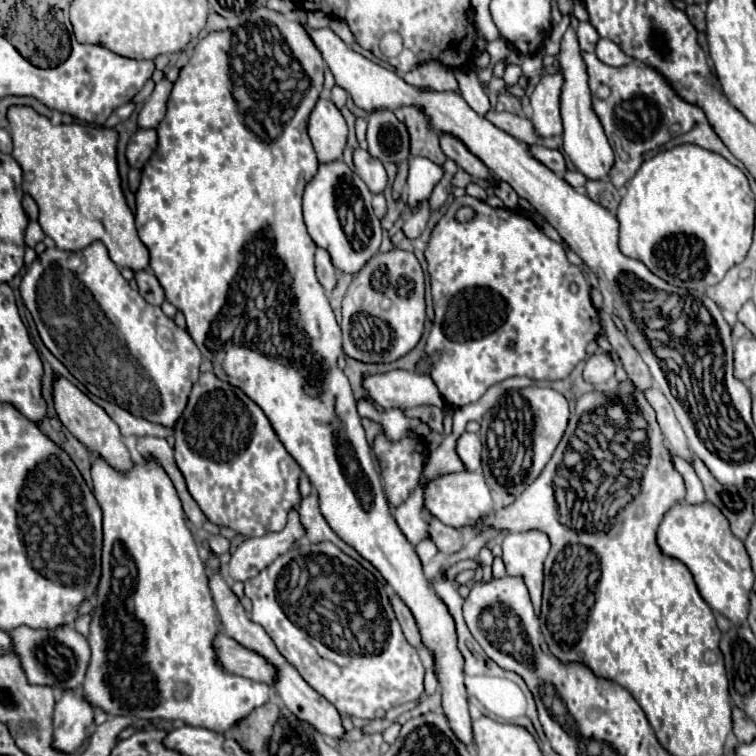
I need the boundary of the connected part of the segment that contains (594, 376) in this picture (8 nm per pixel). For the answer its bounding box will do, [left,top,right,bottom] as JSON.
[583,352,615,386]

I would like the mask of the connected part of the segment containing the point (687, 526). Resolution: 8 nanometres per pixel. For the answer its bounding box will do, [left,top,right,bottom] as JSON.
[657,504,753,626]

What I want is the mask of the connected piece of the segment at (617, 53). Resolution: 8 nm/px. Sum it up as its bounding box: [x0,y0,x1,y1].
[595,38,631,66]

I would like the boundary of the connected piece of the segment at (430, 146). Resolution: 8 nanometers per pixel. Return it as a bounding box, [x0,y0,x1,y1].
[395,106,445,164]

